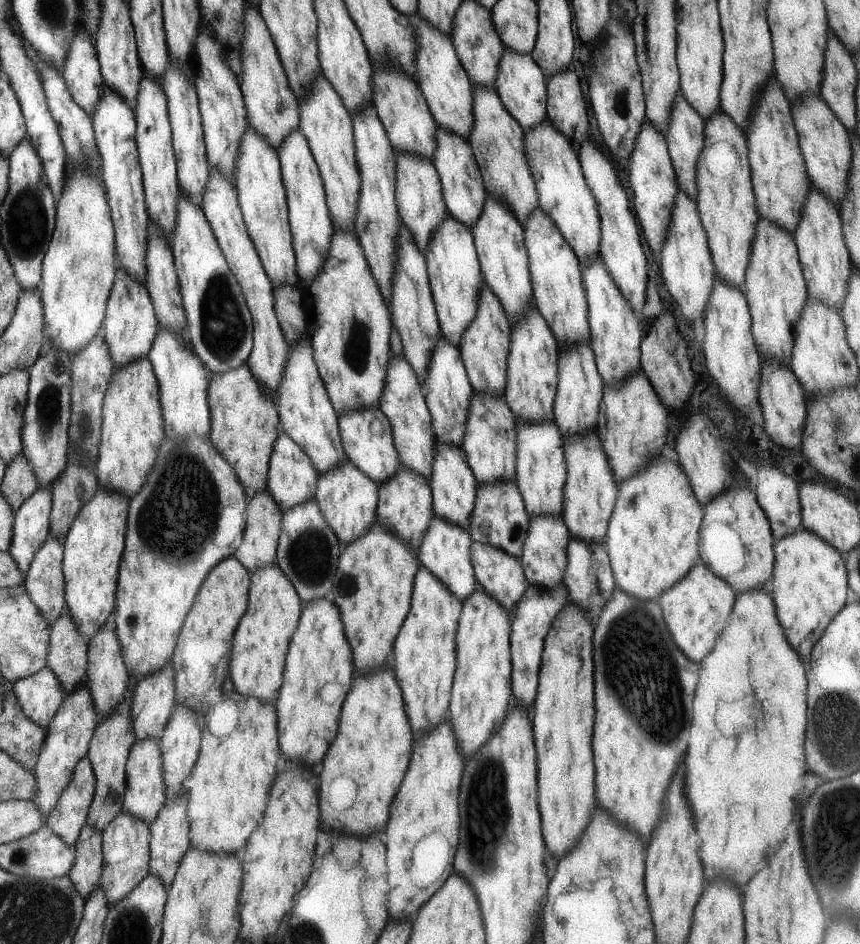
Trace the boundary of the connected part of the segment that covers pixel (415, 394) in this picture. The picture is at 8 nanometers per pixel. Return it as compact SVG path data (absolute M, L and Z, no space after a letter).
M401 353L391 355L386 363L386 374L378 399L378 410L390 423L392 444L401 465L428 480L435 437L423 399L422 386Z

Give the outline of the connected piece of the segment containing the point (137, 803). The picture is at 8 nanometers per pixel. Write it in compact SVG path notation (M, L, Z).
M155 737L136 739L128 753L124 767L126 782L122 799L122 811L139 818L145 823L153 823L157 812L163 806L165 797L165 784L163 781L163 766L158 740Z

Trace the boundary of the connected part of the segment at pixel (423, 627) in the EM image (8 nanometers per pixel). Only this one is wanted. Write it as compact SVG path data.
M425 566L414 575L410 608L392 643L394 676L414 738L421 737L447 716L452 677L456 668L455 632L462 602Z

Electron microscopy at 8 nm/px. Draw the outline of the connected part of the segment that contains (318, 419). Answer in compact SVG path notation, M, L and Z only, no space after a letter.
M301 335L299 340L295 339L289 343L287 351L275 396L279 427L301 448L302 452L307 454L315 470L324 473L347 458L340 444L336 424L337 414L330 404L323 382L317 373L307 335Z

